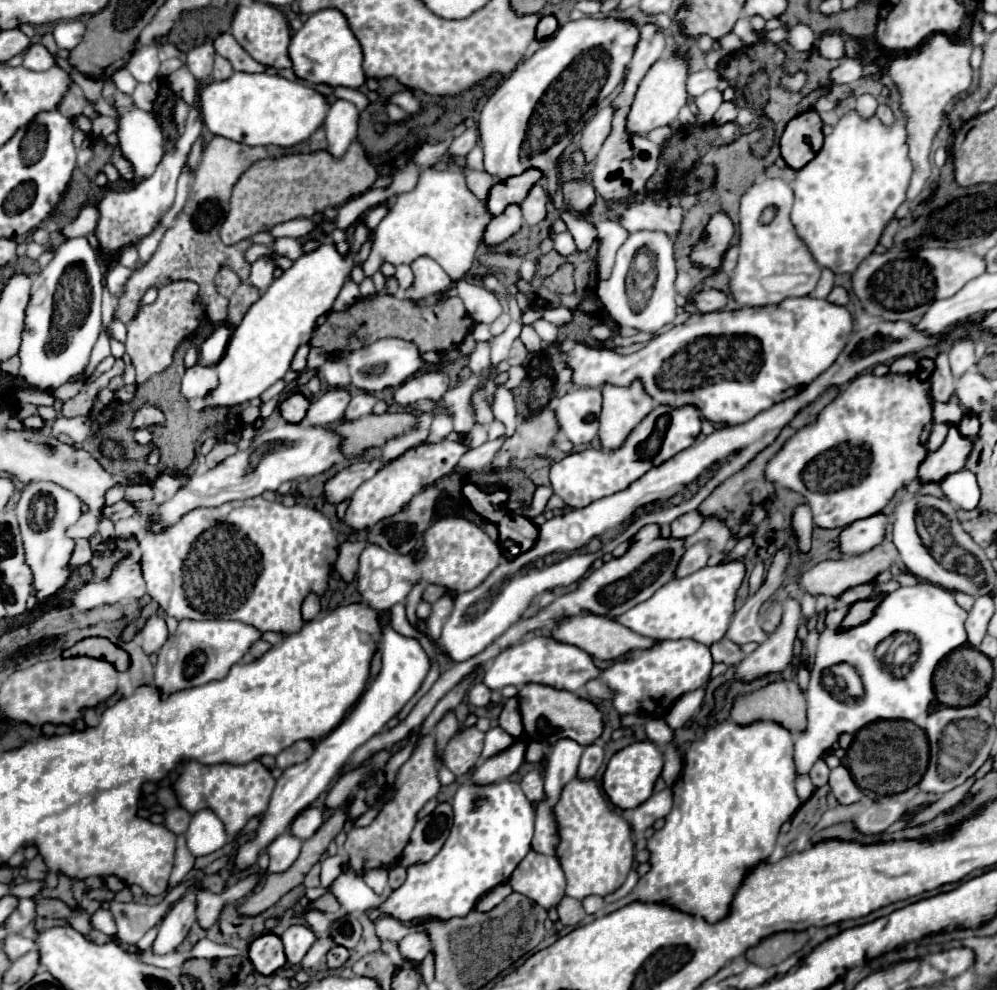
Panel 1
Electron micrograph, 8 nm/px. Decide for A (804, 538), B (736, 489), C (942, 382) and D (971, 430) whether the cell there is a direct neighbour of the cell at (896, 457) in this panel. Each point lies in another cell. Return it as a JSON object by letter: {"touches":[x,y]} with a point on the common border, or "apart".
{"A":{"touches":[811,513]},"B":{"touches":[773,456]},"C":{"touches":[930,390]},"D":"apart"}

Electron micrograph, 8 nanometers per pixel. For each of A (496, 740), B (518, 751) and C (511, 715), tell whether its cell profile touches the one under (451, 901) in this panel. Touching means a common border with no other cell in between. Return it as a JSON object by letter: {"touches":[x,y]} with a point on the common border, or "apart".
{"A":"apart","B":{"touches":[488,783]},"C":"apart"}

